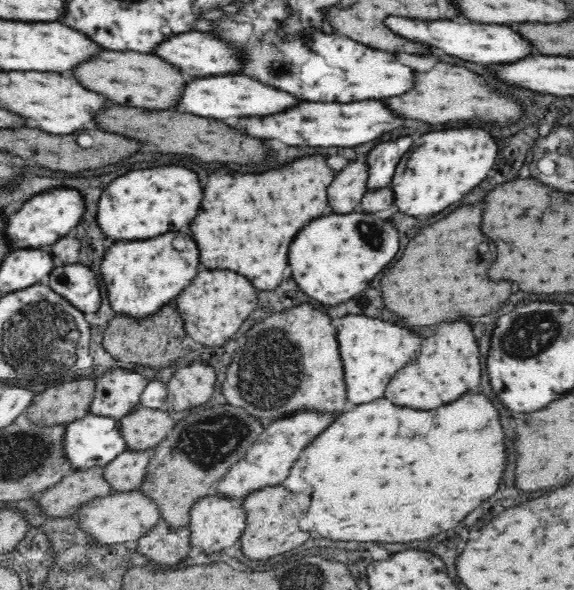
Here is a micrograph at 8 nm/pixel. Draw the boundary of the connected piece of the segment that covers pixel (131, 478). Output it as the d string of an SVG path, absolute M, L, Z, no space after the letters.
M122 452L118 454L110 464L104 466L102 478L112 486L112 490L118 492L130 492L136 490L142 480L148 466L150 456L146 452Z

